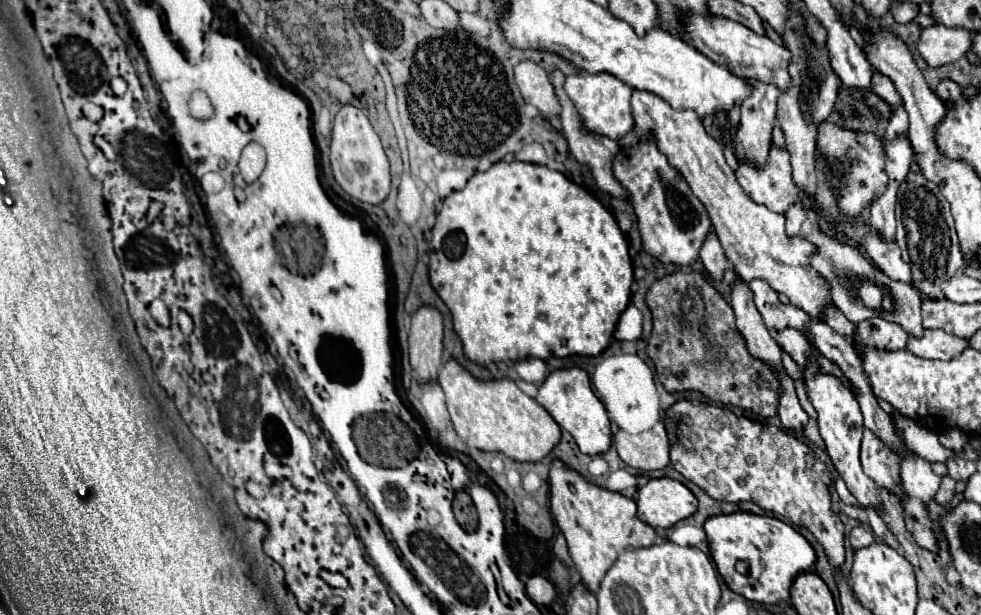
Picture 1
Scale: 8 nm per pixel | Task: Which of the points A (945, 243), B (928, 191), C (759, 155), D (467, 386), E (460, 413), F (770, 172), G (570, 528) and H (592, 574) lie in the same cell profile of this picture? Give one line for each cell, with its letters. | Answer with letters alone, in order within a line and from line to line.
A B
C
D E
F
G H

